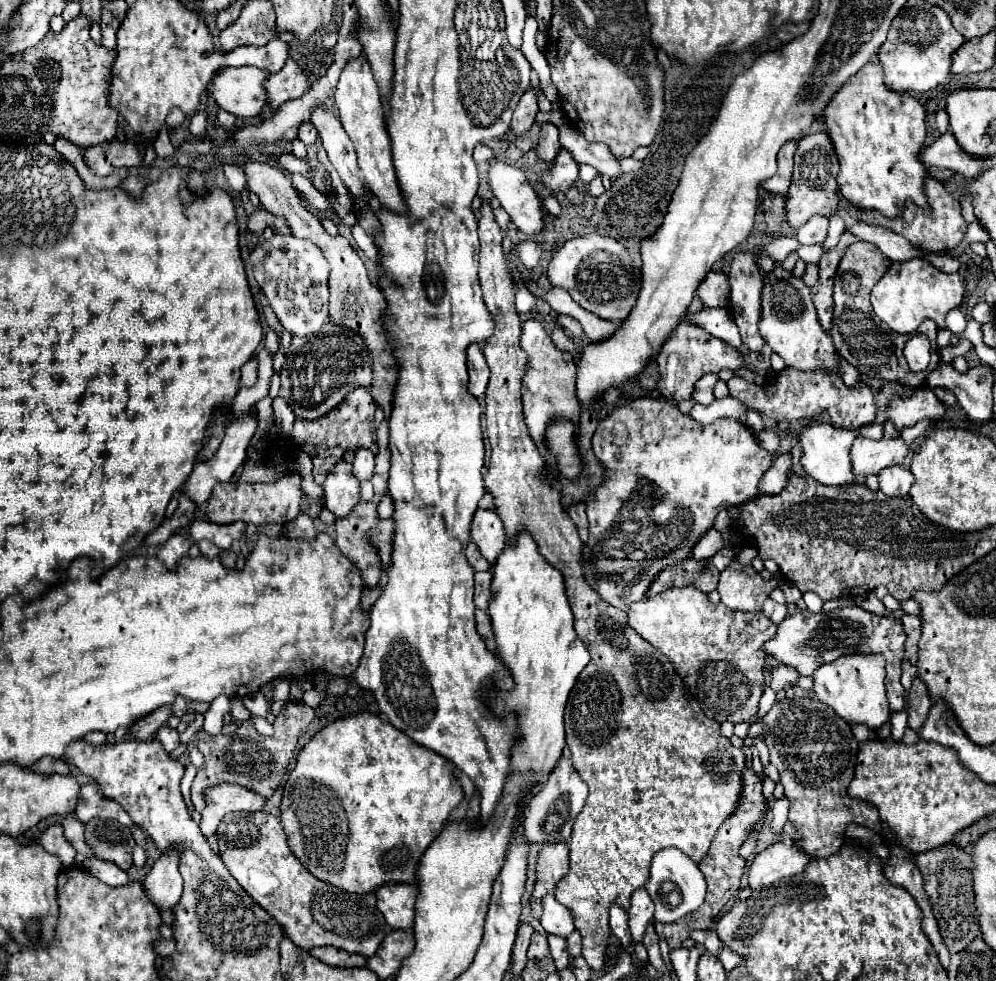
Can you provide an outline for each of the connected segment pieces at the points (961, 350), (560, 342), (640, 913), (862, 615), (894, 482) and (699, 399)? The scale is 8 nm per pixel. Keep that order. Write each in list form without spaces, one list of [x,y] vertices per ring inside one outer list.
[[[960,339],[954,349],[949,348],[945,351],[945,348],[943,348],[939,350],[941,361],[943,360],[943,362],[945,363],[945,355],[947,355],[950,360],[953,360],[960,356],[965,356],[966,353],[970,351],[970,349],[972,349],[972,343],[970,343],[968,339]]]
[[[558,327],[558,329],[554,329],[554,333],[552,333],[552,341],[554,341],[554,345],[558,347],[558,349],[562,349],[562,351],[568,351],[568,353],[572,353],[574,355],[574,359],[578,359],[578,349],[576,349],[576,345],[574,345],[574,341],[570,339],[570,337],[566,337],[564,335],[564,331]]]
[[[640,887],[632,893],[632,905],[628,909],[628,915],[630,915],[628,925],[630,925],[632,939],[636,943],[640,943],[644,937],[646,925],[652,921],[652,915],[654,915],[654,903],[644,887]]]
[[[842,607],[832,611],[802,611],[792,609],[784,621],[778,625],[776,635],[764,643],[764,653],[772,659],[778,659],[784,665],[792,665],[800,675],[812,675],[822,663],[830,663],[844,655],[886,655],[886,691],[892,711],[904,709],[904,687],[900,685],[902,675],[902,657],[904,657],[906,633],[900,619],[878,617],[860,607]]]
[[[894,465],[894,467],[886,467],[880,475],[880,491],[884,495],[896,495],[896,497],[902,497],[910,491],[912,487],[912,473],[900,465]]]
[[[704,375],[696,385],[694,385],[694,391],[692,391],[692,399],[696,403],[702,403],[702,405],[708,405],[714,401],[714,395],[712,395],[712,389],[718,381],[718,375]]]

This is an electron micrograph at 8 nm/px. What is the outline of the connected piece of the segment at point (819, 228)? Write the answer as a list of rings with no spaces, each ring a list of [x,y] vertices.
[[[812,217],[806,225],[802,225],[802,229],[796,231],[796,239],[800,245],[814,245],[822,243],[826,239],[826,233],[828,233],[828,219]]]

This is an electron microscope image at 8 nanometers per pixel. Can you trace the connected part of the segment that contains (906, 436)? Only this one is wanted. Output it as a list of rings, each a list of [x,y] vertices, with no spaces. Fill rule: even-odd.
[[[922,420],[922,421],[919,421],[913,427],[904,428],[903,430],[908,430],[908,431],[903,431],[901,433],[901,436],[906,442],[906,444],[910,446],[917,438],[924,436],[926,434],[926,431],[930,423],[931,422],[928,420]]]

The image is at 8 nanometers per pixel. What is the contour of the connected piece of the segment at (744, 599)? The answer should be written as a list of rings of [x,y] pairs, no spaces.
[[[736,557],[726,567],[726,571],[721,572],[717,586],[721,602],[732,611],[762,611],[762,603],[772,593],[772,589],[774,587],[770,585],[770,581],[764,581],[762,575],[751,565],[744,567],[736,560]]]

